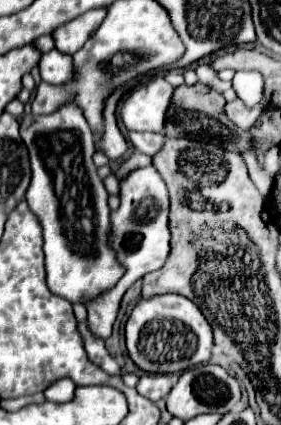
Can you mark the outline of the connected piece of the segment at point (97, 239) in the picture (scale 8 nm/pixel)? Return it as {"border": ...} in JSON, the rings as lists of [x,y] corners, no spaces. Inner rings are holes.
{"border":[[[63,105],[51,115],[31,115],[21,121],[21,139],[31,155],[31,185],[27,203],[39,217],[45,237],[45,269],[51,293],[69,303],[87,305],[113,289],[125,269],[111,249],[109,193],[93,163],[95,139],[79,107]]]}

